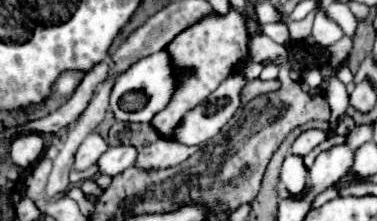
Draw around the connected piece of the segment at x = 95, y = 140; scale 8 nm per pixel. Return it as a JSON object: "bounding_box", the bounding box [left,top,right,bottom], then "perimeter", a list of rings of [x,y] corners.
{"bounding_box":[74,132,108,172],"perimeter":[[[96,132],[88,134],[88,136],[84,138],[84,142],[82,142],[82,144],[78,146],[78,150],[76,150],[74,170],[76,170],[76,172],[82,172],[82,170],[90,168],[92,164],[98,162],[100,154],[104,154],[106,150],[108,150],[108,144],[106,144],[106,140],[104,140],[100,134],[96,134]]]}

